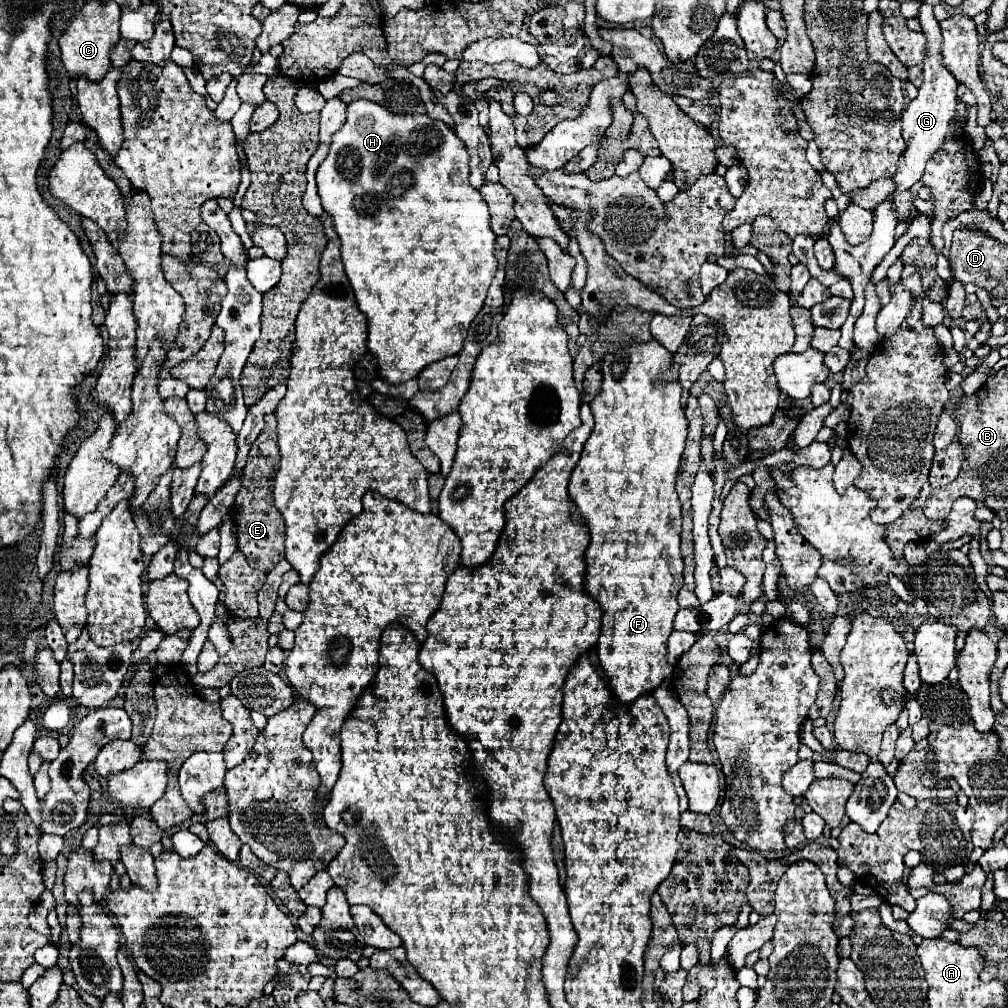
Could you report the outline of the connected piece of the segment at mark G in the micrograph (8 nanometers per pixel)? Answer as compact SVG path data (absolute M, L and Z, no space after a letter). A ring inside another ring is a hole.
M921 4L921 12L919 12L919 22L921 22L921 30L927 38L925 44L925 58L923 58L923 86L919 88L919 94L915 100L911 100L907 104L907 108L901 114L901 136L905 140L905 150L901 154L901 162L897 172L891 176L893 182L897 184L895 192L901 190L909 190L915 182L919 182L927 160L943 146L945 142L945 134L949 130L949 126L953 124L955 118L955 104L957 104L957 80L953 78L953 74L949 70L945 70L943 62L941 62L941 46L943 46L943 36L941 36L941 28L939 22L933 16L933 6L929 4Z

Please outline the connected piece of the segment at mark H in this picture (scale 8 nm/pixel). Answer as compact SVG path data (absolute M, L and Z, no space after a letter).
M365 98L355 100L347 106L347 122L339 132L335 132L331 140L331 148L327 158L317 170L317 188L319 198L325 208L333 216L335 230L341 238L341 258L347 272L347 278L355 290L355 300L359 304L359 310L369 320L369 352L379 360L379 374L389 384L401 384L411 378L415 378L425 366L431 362L437 362L445 356L455 356L461 352L469 324L473 322L475 314L483 308L487 290L491 280L497 272L497 260L493 254L495 246L495 234L489 228L489 208L479 190L475 190L469 184L469 154L465 150L465 144L455 136L451 128L447 128L441 120L433 120L427 114L413 116L413 114L391 114L381 104L369 102Z

